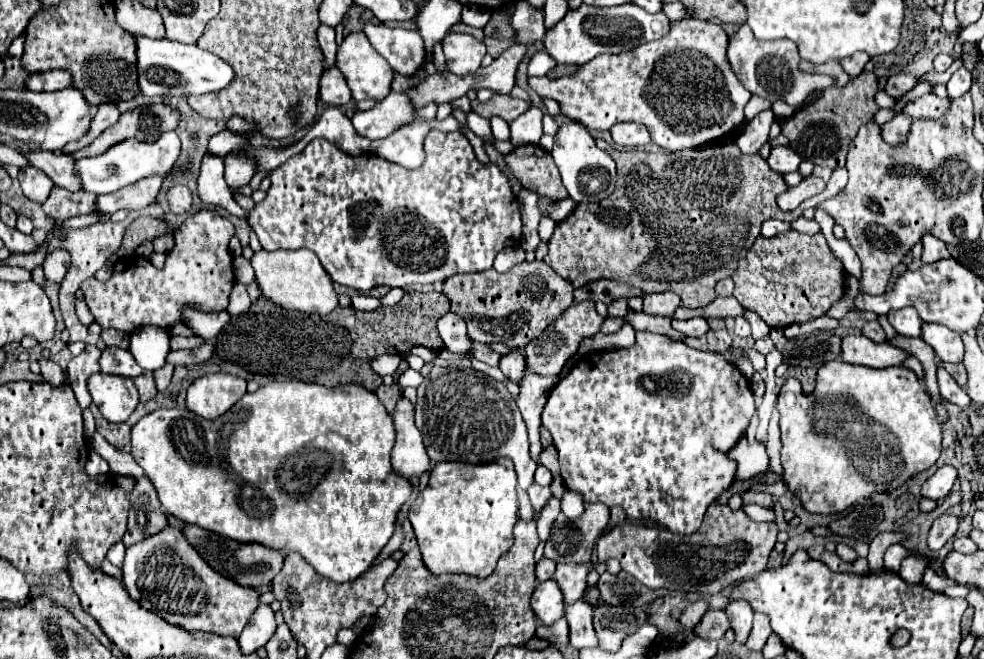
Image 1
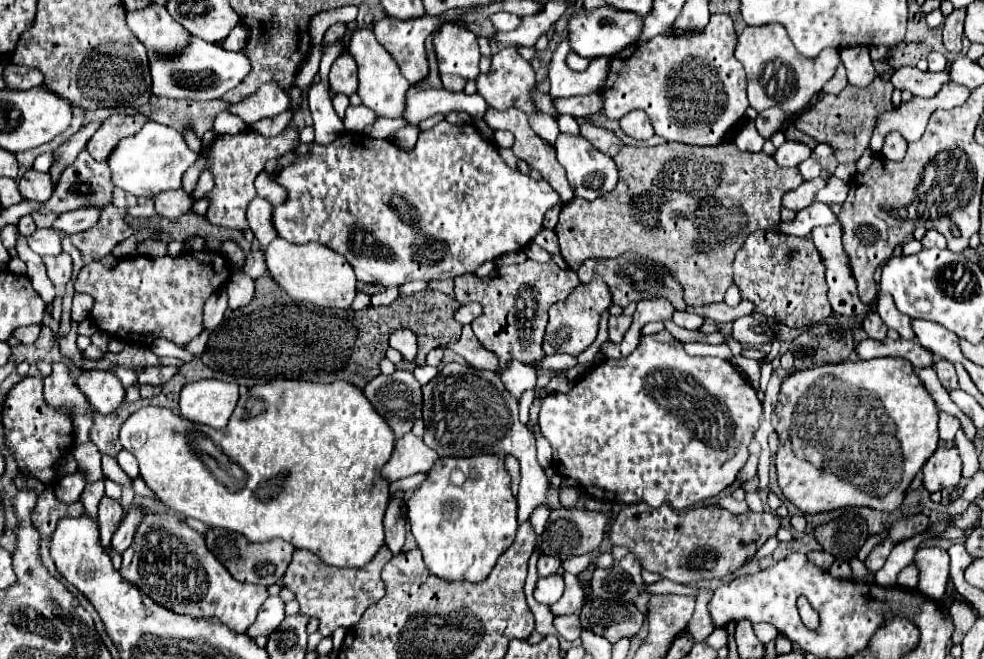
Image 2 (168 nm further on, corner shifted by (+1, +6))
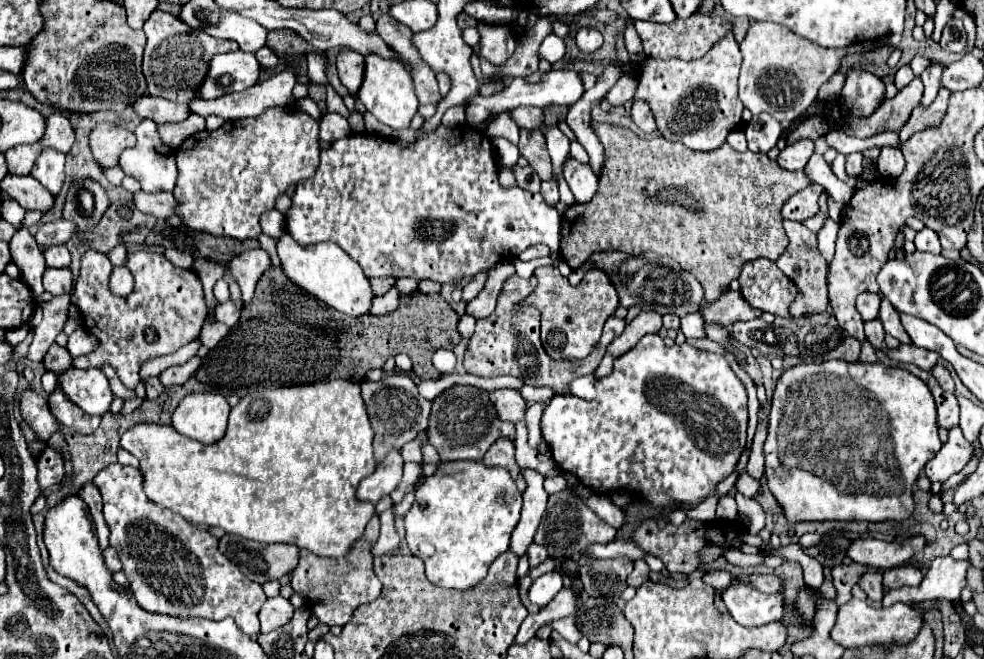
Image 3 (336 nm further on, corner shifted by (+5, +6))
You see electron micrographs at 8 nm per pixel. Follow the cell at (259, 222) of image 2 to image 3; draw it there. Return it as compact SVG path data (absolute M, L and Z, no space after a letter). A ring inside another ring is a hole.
M267 210L267 212L263 212L261 218L259 218L259 224L261 224L263 234L267 234L267 236L271 236L271 238L275 238L275 240L285 234L285 232L283 232L283 214L277 212L277 210Z

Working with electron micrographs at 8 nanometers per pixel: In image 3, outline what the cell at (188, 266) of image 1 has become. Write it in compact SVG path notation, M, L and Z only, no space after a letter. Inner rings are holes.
M87 250L81 258L81 274L71 292L71 304L81 310L83 326L99 340L99 346L85 358L75 358L75 368L101 368L103 364L111 364L121 382L133 390L139 384L139 370L147 360L171 354L199 338L207 306L199 276L193 270L175 268L161 254L139 250L127 254L125 266L135 278L135 290L127 298L117 298L107 286L113 268L109 258L93 250ZM143 326L151 326L157 332L155 342L145 340Z

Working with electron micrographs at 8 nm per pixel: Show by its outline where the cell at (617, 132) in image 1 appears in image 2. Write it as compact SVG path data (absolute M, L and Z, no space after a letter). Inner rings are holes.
M633 110L627 116L623 116L621 118L621 128L625 130L625 134L629 134L635 140L647 140L655 134L653 126L647 120L647 114L643 110Z

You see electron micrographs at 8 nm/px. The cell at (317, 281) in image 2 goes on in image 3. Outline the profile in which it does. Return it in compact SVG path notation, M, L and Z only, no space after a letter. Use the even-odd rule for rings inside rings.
M285 234L277 240L277 254L285 276L307 294L325 302L329 308L343 312L347 316L361 316L369 312L373 298L369 280L363 276L359 264L355 264L337 244L319 242L311 246L301 246L291 236Z

